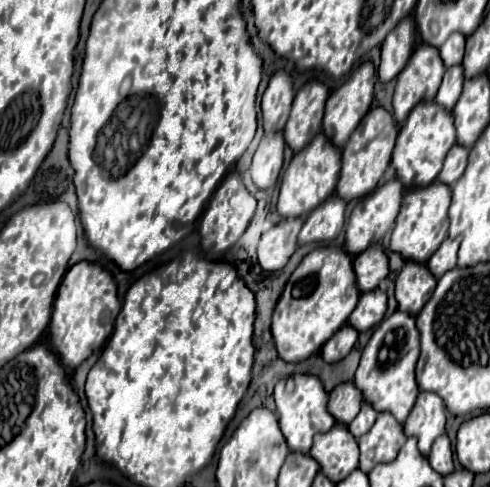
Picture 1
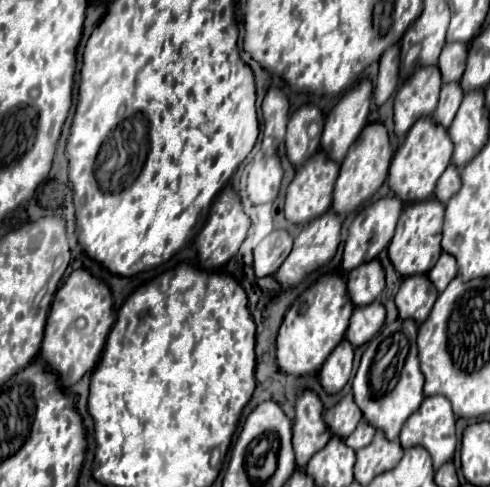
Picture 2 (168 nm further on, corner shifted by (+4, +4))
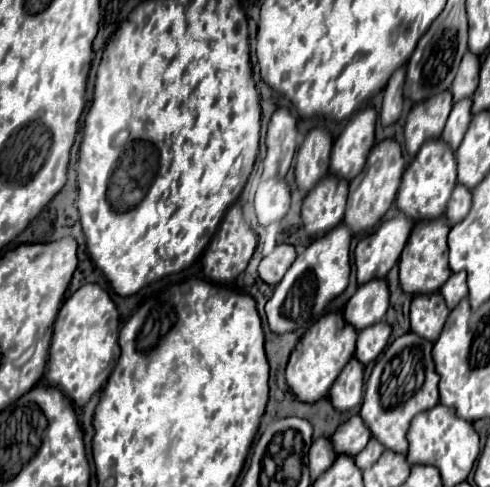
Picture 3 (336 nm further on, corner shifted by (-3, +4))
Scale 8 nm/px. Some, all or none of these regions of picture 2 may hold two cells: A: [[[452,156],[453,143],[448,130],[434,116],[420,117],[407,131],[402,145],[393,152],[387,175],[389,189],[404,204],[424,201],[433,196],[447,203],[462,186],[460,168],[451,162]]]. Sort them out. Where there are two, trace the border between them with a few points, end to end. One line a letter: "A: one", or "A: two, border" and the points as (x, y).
A: two, border (450, 161), (435, 183), (434, 195)

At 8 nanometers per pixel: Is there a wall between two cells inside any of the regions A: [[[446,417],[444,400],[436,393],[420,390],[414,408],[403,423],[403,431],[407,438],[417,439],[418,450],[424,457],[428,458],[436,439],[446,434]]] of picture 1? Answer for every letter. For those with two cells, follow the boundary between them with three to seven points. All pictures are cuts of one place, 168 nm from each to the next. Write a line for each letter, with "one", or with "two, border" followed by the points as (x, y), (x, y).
A: one

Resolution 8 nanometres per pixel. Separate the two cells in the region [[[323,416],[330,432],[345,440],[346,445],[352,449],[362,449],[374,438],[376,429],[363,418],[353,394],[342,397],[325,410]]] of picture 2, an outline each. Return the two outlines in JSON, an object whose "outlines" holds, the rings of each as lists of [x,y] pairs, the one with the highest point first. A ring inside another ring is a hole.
{"outlines":[[[[353,394],[342,397],[332,407],[325,410],[323,416],[330,432],[343,440],[352,434],[360,419],[363,419],[362,411],[356,405]]],[[[360,419],[356,429],[345,438],[346,445],[355,450],[362,449],[365,445],[370,444],[374,438],[375,431],[375,427],[372,427],[366,419]]]]}

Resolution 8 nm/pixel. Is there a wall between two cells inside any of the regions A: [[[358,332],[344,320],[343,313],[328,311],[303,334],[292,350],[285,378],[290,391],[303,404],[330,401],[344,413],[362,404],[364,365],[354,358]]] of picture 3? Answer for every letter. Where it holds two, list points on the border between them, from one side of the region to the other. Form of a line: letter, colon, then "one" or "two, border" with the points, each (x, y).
A: two, border (353, 358), (344, 366), (330, 386), (328, 398)

